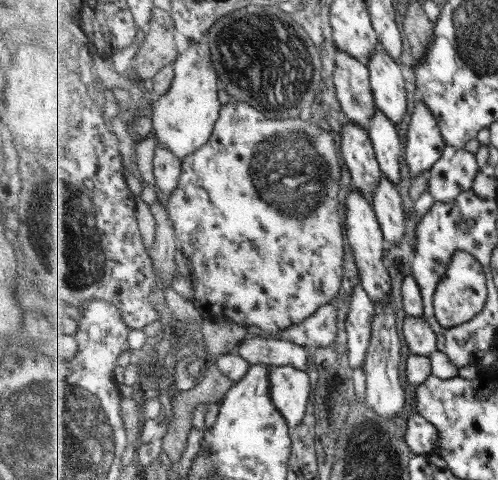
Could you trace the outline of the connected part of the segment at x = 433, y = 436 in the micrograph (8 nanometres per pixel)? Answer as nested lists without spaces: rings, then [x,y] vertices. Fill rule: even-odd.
[[[411,413],[408,418],[406,442],[413,455],[435,453],[439,445],[439,429],[423,415]]]

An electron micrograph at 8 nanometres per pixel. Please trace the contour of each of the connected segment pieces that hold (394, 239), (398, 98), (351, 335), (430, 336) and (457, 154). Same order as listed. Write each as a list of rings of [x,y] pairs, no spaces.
[[[383,177],[374,190],[372,206],[378,215],[387,245],[398,245],[406,233],[406,216],[399,186],[389,177]]]
[[[379,44],[366,65],[370,70],[376,106],[397,126],[401,120],[405,120],[409,106],[405,78],[399,63]]]
[[[362,283],[356,284],[350,298],[349,312],[342,324],[343,334],[348,339],[348,357],[353,369],[363,371],[363,366],[365,366],[365,357],[371,342],[375,313],[375,302],[373,302]]]
[[[407,316],[402,324],[402,335],[413,355],[429,357],[438,350],[437,335],[423,316]]]
[[[447,145],[429,173],[428,192],[435,202],[451,202],[472,188],[475,177],[481,173],[481,167],[475,154]]]

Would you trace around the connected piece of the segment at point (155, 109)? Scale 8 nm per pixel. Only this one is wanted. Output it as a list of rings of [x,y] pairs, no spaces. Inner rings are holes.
[[[189,41],[189,46],[179,54],[173,62],[175,78],[167,94],[151,97],[152,130],[156,136],[157,145],[168,146],[170,151],[180,160],[186,160],[190,154],[197,152],[206,142],[210,141],[218,124],[222,110],[219,102],[219,76],[213,68],[214,64],[209,53],[208,57],[195,55],[195,41]]]

